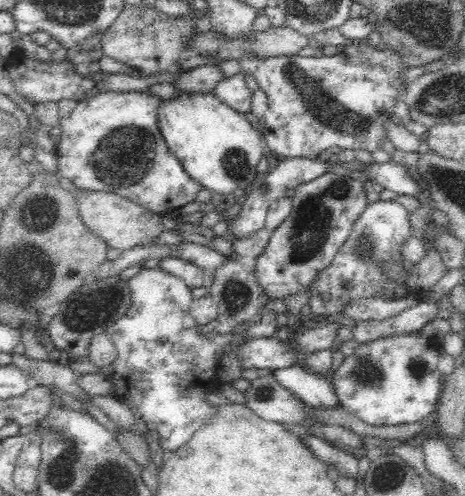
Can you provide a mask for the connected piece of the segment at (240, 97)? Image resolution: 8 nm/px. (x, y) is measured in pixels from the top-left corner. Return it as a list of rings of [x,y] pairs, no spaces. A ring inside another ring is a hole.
[[[239,72],[224,78],[218,85],[216,85],[212,93],[222,101],[226,103],[230,108],[245,113],[250,111],[252,92],[245,84],[245,74]]]

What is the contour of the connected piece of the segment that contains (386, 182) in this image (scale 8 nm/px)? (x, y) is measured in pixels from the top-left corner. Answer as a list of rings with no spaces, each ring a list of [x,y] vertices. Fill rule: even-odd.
[[[389,161],[386,163],[374,163],[370,165],[357,165],[359,169],[365,169],[371,178],[371,183],[378,183],[386,190],[392,190],[397,194],[417,196],[422,192],[410,169],[402,163]]]

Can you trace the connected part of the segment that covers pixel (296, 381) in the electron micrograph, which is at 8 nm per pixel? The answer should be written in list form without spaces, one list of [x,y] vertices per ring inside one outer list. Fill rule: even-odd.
[[[298,364],[272,370],[270,374],[309,407],[319,409],[339,406],[333,385],[325,376],[310,372]]]

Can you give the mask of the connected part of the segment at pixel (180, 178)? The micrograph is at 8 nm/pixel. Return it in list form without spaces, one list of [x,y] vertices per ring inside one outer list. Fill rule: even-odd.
[[[101,91],[95,96],[82,98],[66,118],[59,120],[55,132],[60,138],[55,152],[59,176],[68,178],[77,190],[114,193],[152,213],[163,214],[168,209],[180,209],[194,201],[203,186],[190,180],[180,161],[169,151],[158,128],[158,111],[162,101],[157,94],[148,91]]]

